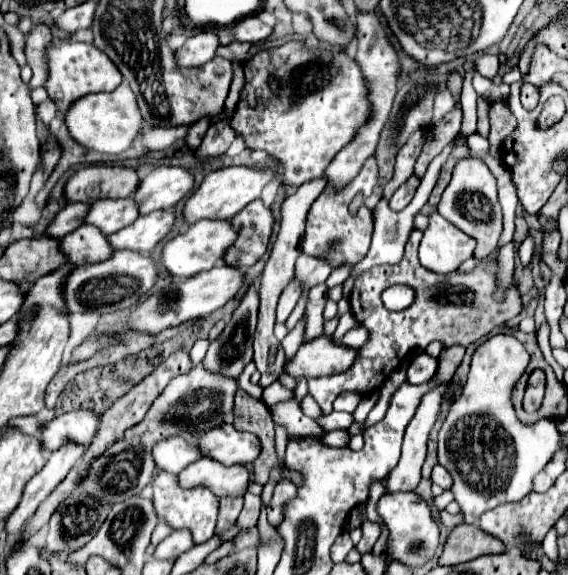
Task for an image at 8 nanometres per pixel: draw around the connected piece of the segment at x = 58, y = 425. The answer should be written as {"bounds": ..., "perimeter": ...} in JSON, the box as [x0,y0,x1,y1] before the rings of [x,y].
{"bounds":[40,410,98,452],"perimeter":[[[74,410],[54,416],[52,420],[42,422],[40,444],[50,452],[66,444],[66,440],[76,440],[76,444],[84,444],[88,448],[92,436],[96,434],[96,424],[98,416],[90,410]]]}

